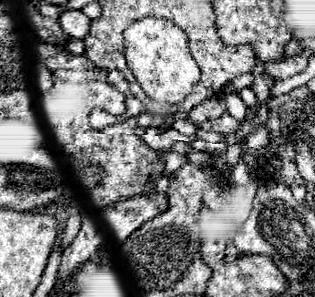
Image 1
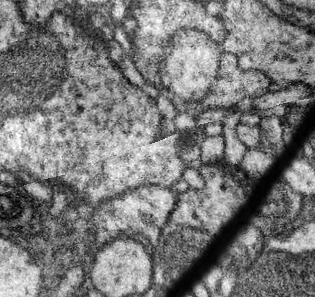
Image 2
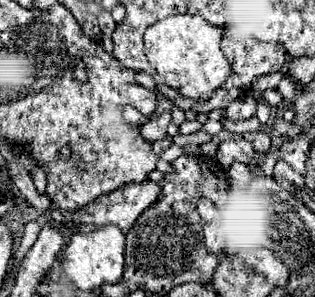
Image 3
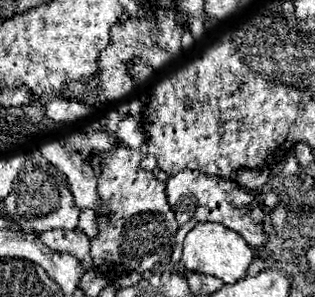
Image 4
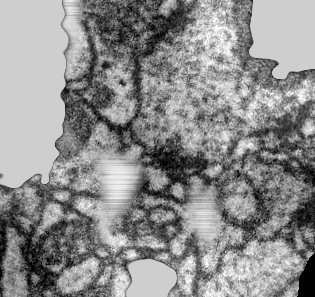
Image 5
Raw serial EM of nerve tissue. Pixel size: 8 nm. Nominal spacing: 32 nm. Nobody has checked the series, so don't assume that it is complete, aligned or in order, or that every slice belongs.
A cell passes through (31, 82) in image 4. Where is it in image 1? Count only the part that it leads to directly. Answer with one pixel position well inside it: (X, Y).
(250, 12)

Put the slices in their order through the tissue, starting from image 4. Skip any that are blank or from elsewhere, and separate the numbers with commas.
4, 5, 2, 3, 1

